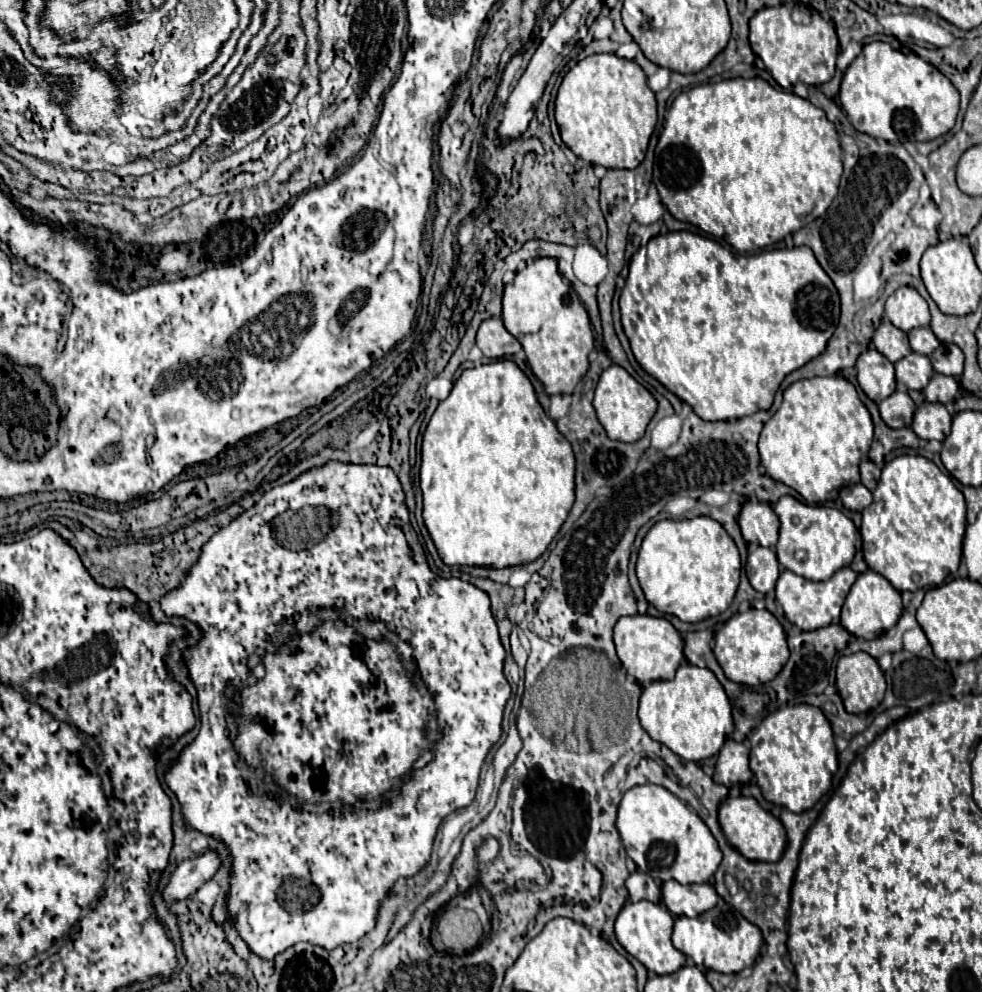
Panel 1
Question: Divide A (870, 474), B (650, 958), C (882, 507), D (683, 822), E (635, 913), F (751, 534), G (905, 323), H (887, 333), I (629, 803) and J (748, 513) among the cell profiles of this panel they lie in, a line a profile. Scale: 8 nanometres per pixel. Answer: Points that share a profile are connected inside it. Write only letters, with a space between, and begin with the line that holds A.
A
B E
C
D I
F J
G
H

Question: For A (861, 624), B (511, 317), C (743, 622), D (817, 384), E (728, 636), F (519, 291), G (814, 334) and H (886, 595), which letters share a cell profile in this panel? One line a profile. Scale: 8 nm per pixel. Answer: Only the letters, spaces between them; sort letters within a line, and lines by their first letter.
A H
B F
C E
D
G

